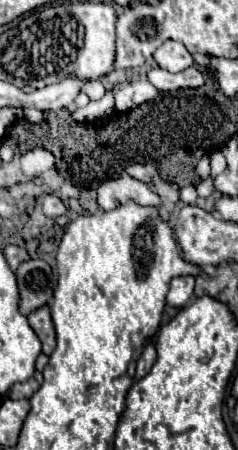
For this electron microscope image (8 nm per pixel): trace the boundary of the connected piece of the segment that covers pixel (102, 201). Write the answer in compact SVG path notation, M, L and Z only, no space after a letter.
M121 173L121 175L113 177L113 179L101 181L99 187L97 187L97 203L105 211L115 209L115 207L127 203L129 199L133 199L139 205L157 207L161 211L161 217L165 221L169 221L169 211L161 205L159 195L153 193L147 183L141 183L141 181L133 179L133 177L129 177L127 173Z

